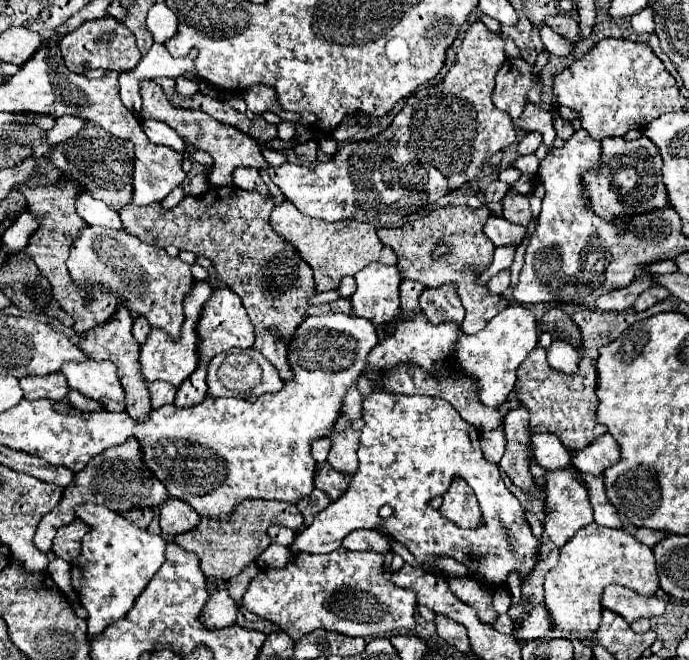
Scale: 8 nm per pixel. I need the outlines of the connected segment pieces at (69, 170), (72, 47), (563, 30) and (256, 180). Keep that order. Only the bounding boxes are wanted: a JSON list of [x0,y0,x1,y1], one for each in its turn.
[[49,125,133,211],[59,17,141,73],[545,15,579,39],[233,169,269,193]]

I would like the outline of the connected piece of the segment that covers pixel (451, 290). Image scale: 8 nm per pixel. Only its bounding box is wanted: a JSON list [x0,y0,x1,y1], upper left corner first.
[419,283,465,325]

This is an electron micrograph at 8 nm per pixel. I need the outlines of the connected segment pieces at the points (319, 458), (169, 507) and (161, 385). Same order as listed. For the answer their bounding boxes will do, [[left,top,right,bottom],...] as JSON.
[[311,439,331,463],[161,499,199,535],[149,381,177,409]]

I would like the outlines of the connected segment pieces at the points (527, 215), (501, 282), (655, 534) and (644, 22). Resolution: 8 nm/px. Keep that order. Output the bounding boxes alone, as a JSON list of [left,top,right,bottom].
[[501,189,531,227],[487,269,509,295],[633,529,667,547],[631,7,655,35]]

